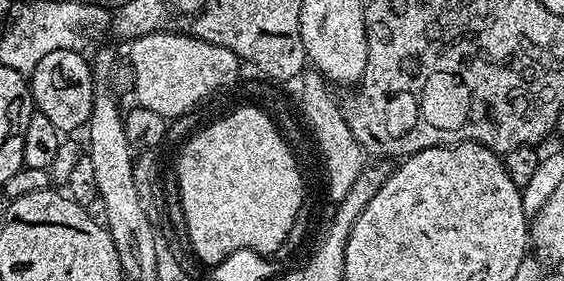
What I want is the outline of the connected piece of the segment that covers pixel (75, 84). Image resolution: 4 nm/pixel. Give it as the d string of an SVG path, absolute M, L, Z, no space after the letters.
M51 50L51 54L40 59L33 72L27 76L34 109L42 112L50 120L51 126L55 126L61 134L73 134L76 128L84 129L91 118L95 73L90 61L83 57L81 52Z

